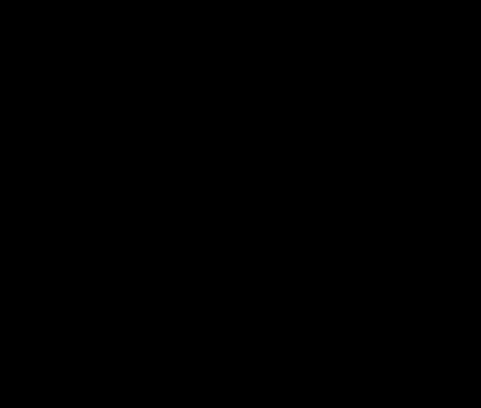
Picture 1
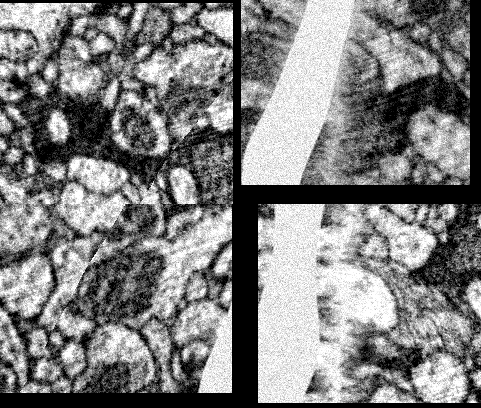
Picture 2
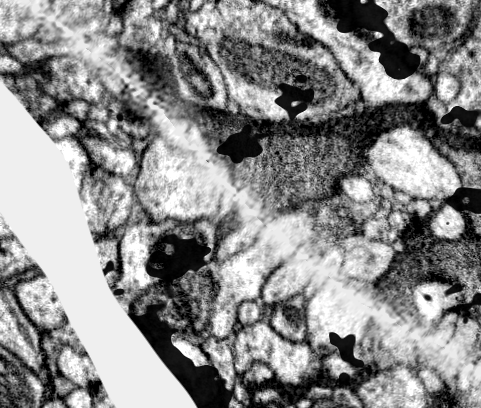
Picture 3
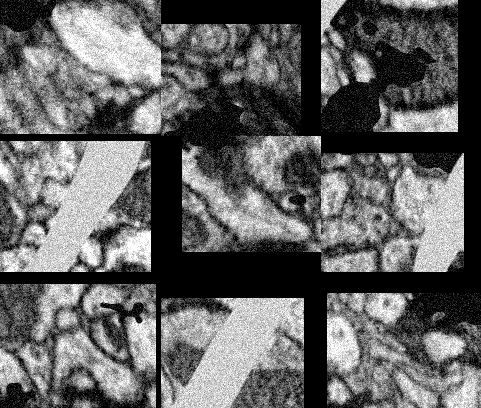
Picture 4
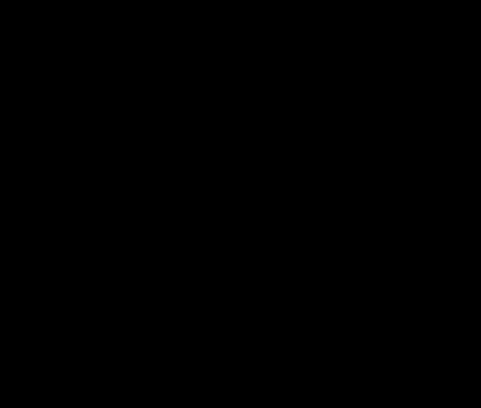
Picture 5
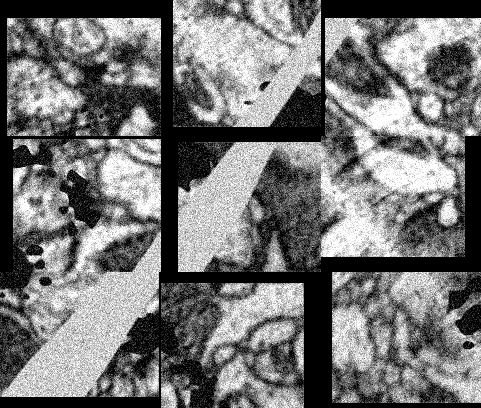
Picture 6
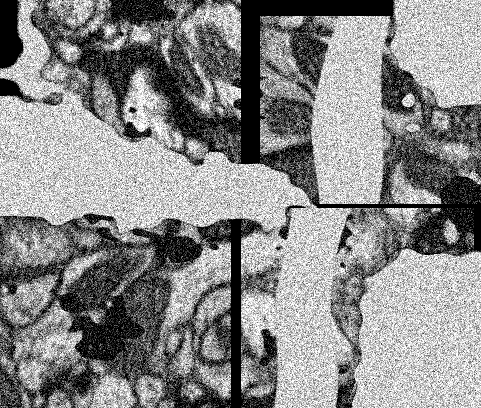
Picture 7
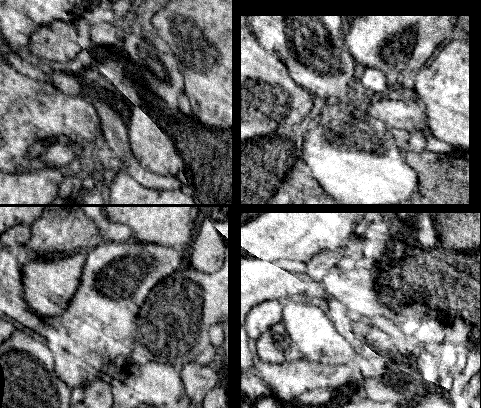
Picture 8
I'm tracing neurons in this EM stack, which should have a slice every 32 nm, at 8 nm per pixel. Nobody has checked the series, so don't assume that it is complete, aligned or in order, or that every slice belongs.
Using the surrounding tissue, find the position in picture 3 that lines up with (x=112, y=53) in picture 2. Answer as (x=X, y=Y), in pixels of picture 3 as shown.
(x=170, y=7)

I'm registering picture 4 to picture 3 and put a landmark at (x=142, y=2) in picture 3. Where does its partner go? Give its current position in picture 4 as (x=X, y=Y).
(x=259, y=40)

